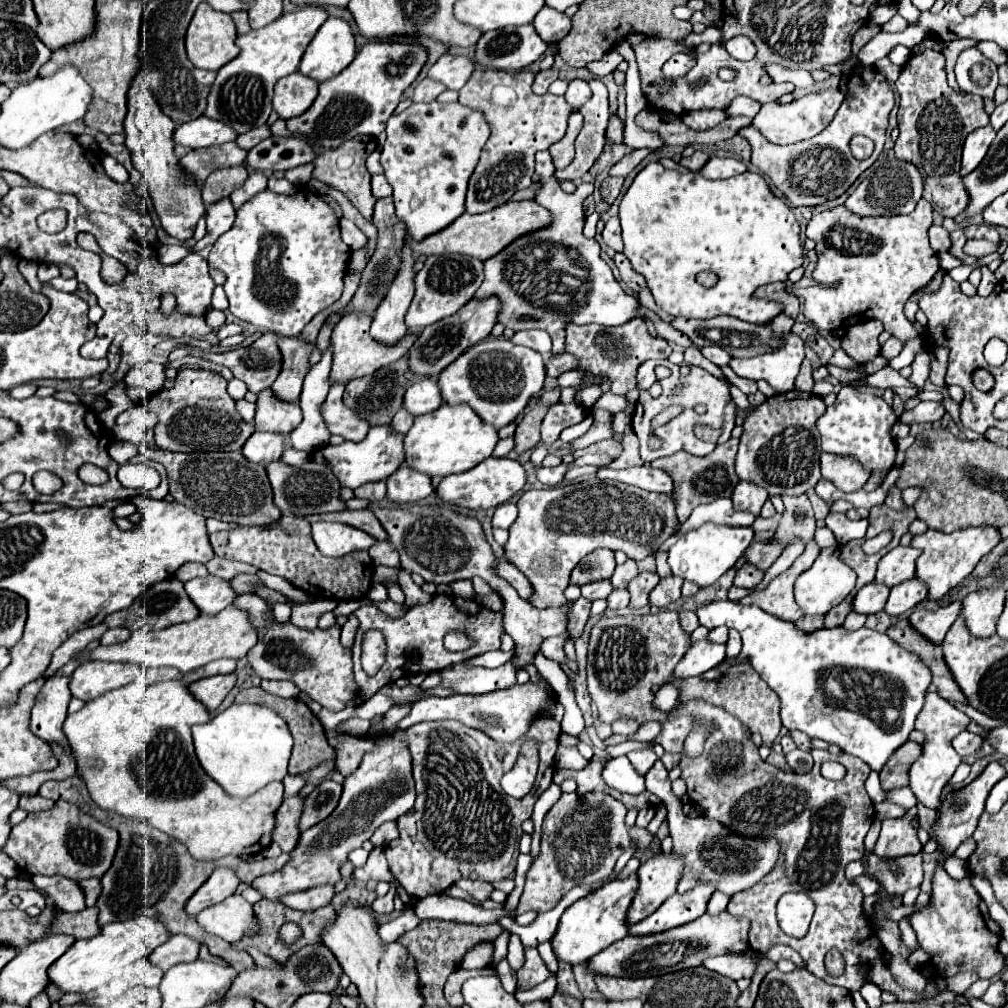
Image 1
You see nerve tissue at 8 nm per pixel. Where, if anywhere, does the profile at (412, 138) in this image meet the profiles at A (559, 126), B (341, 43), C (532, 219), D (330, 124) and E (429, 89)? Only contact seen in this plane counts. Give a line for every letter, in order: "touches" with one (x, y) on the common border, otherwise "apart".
A: touches (482, 147)
B: apart
C: touches (441, 230)
D: touches (386, 121)
E: touches (425, 101)

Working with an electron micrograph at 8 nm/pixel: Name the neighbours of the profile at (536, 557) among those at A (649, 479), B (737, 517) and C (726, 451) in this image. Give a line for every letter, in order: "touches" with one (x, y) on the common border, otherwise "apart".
A: touches (633, 485)
B: touches (663, 542)
C: touches (675, 508)

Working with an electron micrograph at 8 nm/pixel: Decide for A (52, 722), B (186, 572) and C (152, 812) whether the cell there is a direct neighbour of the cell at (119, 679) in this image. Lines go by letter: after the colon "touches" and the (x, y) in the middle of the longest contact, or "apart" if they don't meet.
A: touches (69, 686)
B: apart
C: touches (105, 692)

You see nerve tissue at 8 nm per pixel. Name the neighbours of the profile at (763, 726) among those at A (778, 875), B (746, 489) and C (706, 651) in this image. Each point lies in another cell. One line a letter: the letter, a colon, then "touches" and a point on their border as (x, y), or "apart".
A: touches (719, 707)
B: apart
C: touches (700, 673)

